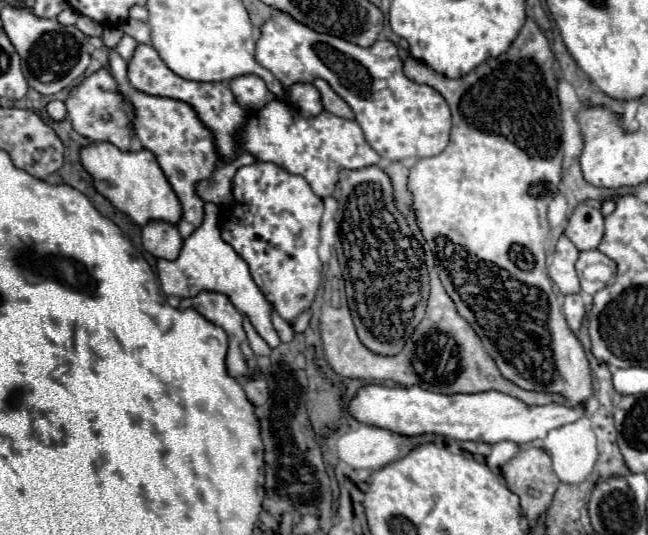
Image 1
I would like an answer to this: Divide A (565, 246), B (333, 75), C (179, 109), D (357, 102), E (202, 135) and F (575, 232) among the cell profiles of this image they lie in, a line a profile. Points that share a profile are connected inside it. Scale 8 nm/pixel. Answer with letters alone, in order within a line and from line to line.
A
B D
C E
F

